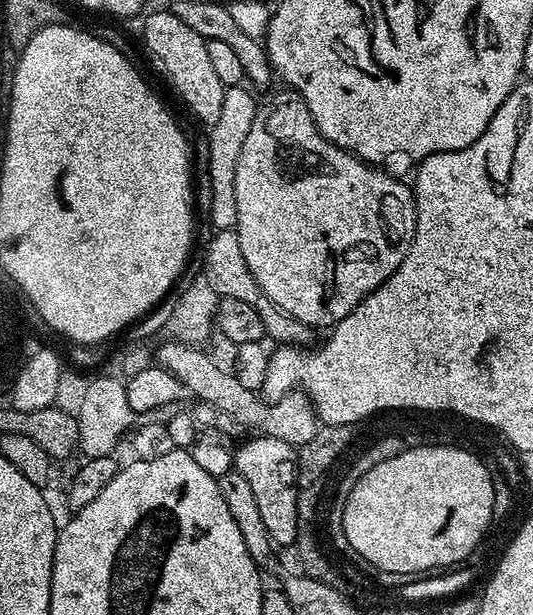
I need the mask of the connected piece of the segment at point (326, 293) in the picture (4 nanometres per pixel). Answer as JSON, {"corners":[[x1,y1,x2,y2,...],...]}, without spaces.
{"corners":[[291,89,283,90,270,96,268,103,261,102,257,106,254,125,250,125,250,134,242,144,242,154,238,156,238,173,234,177,234,189,238,193,238,221,234,230,242,245,242,257,254,281,258,281,260,292,280,311,302,321,307,327,331,329,344,320,371,291,385,283,396,272,398,265,402,265,416,232,416,197,413,188,409,184,407,187,397,176,365,163,351,151,344,151,322,137,299,93]]}

